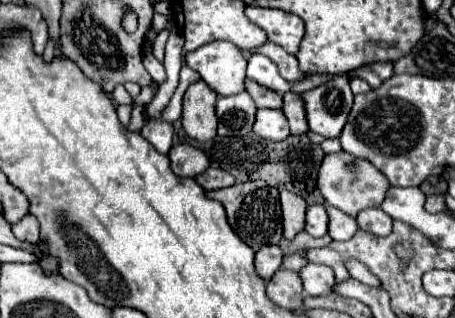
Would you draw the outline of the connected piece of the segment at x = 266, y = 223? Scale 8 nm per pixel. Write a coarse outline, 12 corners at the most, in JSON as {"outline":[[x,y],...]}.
{"outline":[[263,180],[211,190],[253,250],[279,244],[279,192]]}

